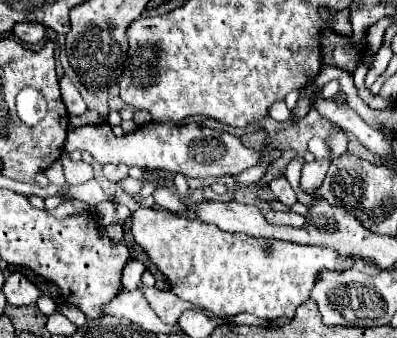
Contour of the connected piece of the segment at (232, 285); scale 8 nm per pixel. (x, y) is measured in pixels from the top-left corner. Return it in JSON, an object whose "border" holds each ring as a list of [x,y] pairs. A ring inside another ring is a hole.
{"border":[[[154,208],[136,210],[130,232],[166,276],[176,296],[222,318],[250,312],[264,320],[290,320],[294,310],[310,298],[310,290],[322,270],[344,272],[360,258],[336,254],[328,246],[298,246],[296,242],[232,234],[214,224]]]}

